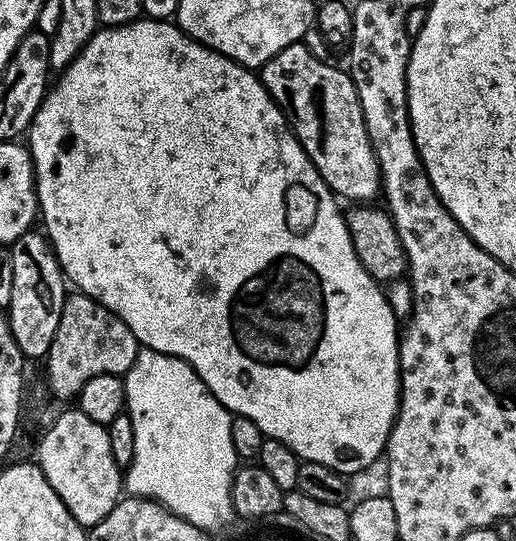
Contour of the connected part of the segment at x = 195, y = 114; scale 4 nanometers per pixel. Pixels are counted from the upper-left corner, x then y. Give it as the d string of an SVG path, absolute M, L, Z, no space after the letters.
M141 18L141 19L138 19L138 20L136 20L136 21L134 21L134 23L132 23L132 24L123 24L123 25L122 25L122 26L118 26L118 27L117 27L117 28L109 28L109 27L107 27L107 26L104 26L104 27L101 27L101 28L100 28L100 29L99 29L99 30L97 30L97 31L96 31L96 33L94 33L94 34L93 34L93 36L92 36L92 37L91 37L91 38L90 38L90 42L86 42L86 46L85 46L85 47L84 47L84 48L83 48L83 49L82 49L82 51L80 51L80 54L79 54L79 56L77 56L77 58L76 58L76 60L75 60L75 61L74 61L74 62L70 62L70 63L69 63L69 64L68 64L68 66L67 66L67 68L65 68L65 69L63 69L63 71L61 71L61 72L60 72L60 73L59 73L59 76L60 76L60 81L58 81L58 82L57 82L57 84L56 84L56 81L55 81L55 83L53 83L53 84L52 84L52 85L51 85L51 87L49 87L49 90L48 90L48 93L46 93L46 94L45 94L45 96L44 96L44 100L43 100L43 102L42 102L42 103L41 103L41 104L40 104L40 109L39 109L39 110L38 110L38 114L34 114L34 122L33 122L33 123L32 123L32 124L31 124L31 126L29 126L29 127L28 127L28 130L27 130L27 133L26 133L26 144L27 144L27 147L28 147L28 148L29 148L29 149L30 149L30 151L31 151L31 153L32 153L32 165L33 165L33 166L34 166L34 170L35 170L35 171L36 171L36 203L37 203L37 205L38 205L38 212L39 212L39 215L40 215L40 216L41 216L41 217L42 217L42 224L43 224L43 220L44 220L44 225L42 225L42 228L43 228L43 231L44 231L44 232L45 232L45 233L46 233L46 235L47 235L47 237L48 237L48 239L49 239L49 241L50 241L50 243L51 243L51 246L52 246L52 251L53 251L53 252L55 252L55 254L56 254L56 261L58 261L58 262L59 262L59 264L60 264L60 269L62 269L62 271L64 271L64 275L65 275L65 277L66 277L66 280L67 280L67 283L68 283L68 284L69 284L69 285L72 285L72 284L77 284L77 286L78 286L78 287L80 287L80 288L77 288L77 289L79 289L79 291L80 291L80 292L81 292L81 293L83 293L83 295L85 295L85 296L89 296L89 297L90 297L90 298L94 298L94 299L95 299L95 300L96 300L96 301L98 301L98 302L99 302L99 304L101 304L101 305L102 305L102 306L106 306L106 307L107 307L107 308L108 308L108 309L109 309L109 310L111 310L111 312L112 312L112 313L114 313L114 315L116 315L116 316L117 316L117 317L118 317L118 318L122 318L122 322L126 322L126 326L130 326L130 334L134 334L134 338L135 338L135 339L136 339L136 341L138 341L138 342L139 342L139 344L140 344L140 345L142 345L142 346L143 346L143 347L145 347L145 348L153 348L153 349L154 349L154 350L158 350L158 351L159 351L159 352L161 352L161 353L162 353L162 354L170 354L170 355L171 355L171 356L176 356L176 357L177 357L177 358L179 358L179 359L180 359L180 360L184 360L184 361L185 361L185 362L186 362L186 363L187 363L187 364L189 364L189 365L190 365L190 366L191 366L191 367L192 367L192 368L193 368L193 369L194 369L194 371L195 371L195 372L196 372L196 373L198 373L198 375L199 375L199 376L200 376L200 377L201 377L201 378L202 378L202 382L203 382L203 383L204 383L204 385L206 385L206 387L207 387L207 388L209 388L209 389L210 389L210 390L211 390L211 391L212 391L212 393L213 393L213 394L214 394L214 398L218 398L218 402L222 402L222 406L223 406L223 407L224 407L224 408L226 408L226 409L228 409L228 411L229 411L229 412L231 412L231 413L233 413L233 414L235 414L235 415L238 415L238 416L245 416L245 417L246 417L246 418L250 418L250 422L254 422L254 426L258 426L258 430L262 430L262 431L263 431L263 432L264 432L264 435L265 435L265 437L267 437L267 439L270 439L270 440L277 440L277 441L278 441L278 442L282 442L282 443L283 443L283 444L285 444L285 445L286 445L286 446L290 446L290 450L294 450L294 454L295 454L295 455L296 455L296 456L299 456L299 457L300 457L300 459L301 459L301 461L305 461L305 460L309 460L309 461L310 461L310 462L322 462L322 466L330 466L330 467L331 467L331 468L332 468L332 469L333 469L333 470L334 470L334 471L335 471L335 472L338 472L338 473L341 473L341 474L349 474L349 473L348 473L348 472L360 472L360 471L362 471L362 470L363 470L363 468L368 468L368 467L370 467L370 466L371 466L371 464L372 464L372 463L374 463L374 462L375 462L375 460L376 460L376 459L378 459L378 458L379 458L379 456L380 456L380 459L381 459L381 457L383 457L383 456L384 456L384 455L385 455L385 452L386 452L386 449L387 449L387 446L388 446L388 435L389 435L389 434L390 434L390 430L391 430L391 429L392 429L392 427L393 427L393 426L394 426L394 422L395 422L395 421L396 421L396 412L397 412L397 411L398 411L398 409L400 409L400 337L401 337L401 333L400 333L400 332L399 332L399 331L398 331L398 328L397 328L397 332L396 332L396 325L398 325L398 319L397 319L397 318L396 318L396 316L395 316L395 314L394 314L394 310L392 310L392 309L391 309L391 306L390 306L390 302L389 302L389 301L388 301L388 299L387 299L387 297L386 297L386 296L385 296L385 289L384 289L384 288L383 288L383 287L381 287L381 285L380 285L380 284L379 284L379 283L378 283L378 282L377 282L377 280L375 280L375 279L374 279L374 278L373 278L373 277L372 277L372 275L371 275L371 274L369 274L369 273L368 273L368 271L366 271L366 269L364 269L364 267L363 267L363 266L362 266L362 262L361 262L361 261L360 261L360 259L359 259L359 258L358 258L358 254L357 254L357 253L356 253L356 251L355 251L355 250L354 250L354 242L353 242L353 241L352 241L352 239L351 239L351 238L350 238L350 230L349 230L349 229L348 229L348 222L347 222L347 219L346 219L346 216L345 216L345 213L344 213L344 212L343 212L343 211L342 211L342 208L341 208L341 212L340 212L340 208L339 208L339 206L338 206L338 205L336 205L336 203L338 203L338 200L337 200L337 197L336 197L336 196L335 196L335 195L334 195L334 193L333 193L333 192L332 192L332 191L331 191L331 190L330 190L330 189L328 189L328 184L327 184L327 183L326 183L326 182L325 182L325 180L324 180L324 179L323 179L323 178L322 178L322 174L318 174L318 170L317 170L317 169L316 169L316 167L315 167L315 166L314 166L314 162L310 162L310 158L309 158L309 157L308 157L308 155L307 155L307 154L306 154L306 150L305 150L305 149L304 149L304 148L303 148L303 146L301 146L301 145L300 145L300 143L299 143L299 142L298 142L298 138L297 138L297 137L296 137L296 136L295 136L295 135L294 135L294 133L292 133L292 130L291 130L291 128L289 128L289 126L288 126L288 120L287 120L287 118L285 118L285 116L284 116L284 111L283 111L283 110L282 110L282 109L281 109L281 108L279 108L279 107L278 107L278 105L276 105L276 104L275 104L275 102L274 102L274 101L273 101L273 100L272 100L272 95L270 95L270 94L269 94L269 92L267 92L267 91L266 91L266 89L265 89L265 88L264 88L264 84L263 84L263 82L261 82L261 80L260 80L260 77L259 77L259 75L257 75L257 73L256 73L256 72L255 72L255 71L253 71L253 69L250 69L250 68L243 68L243 66L242 66L242 65L241 65L241 64L236 64L236 63L235 63L235 62L233 62L233 61L232 61L232 60L228 60L228 59L227 59L227 58L226 58L226 57L224 57L224 56L223 56L223 55L222 55L222 54L218 54L218 53L217 53L217 52L216 52L216 51L214 51L214 50L213 50L213 49L212 49L212 48L207 48L207 46L206 46L206 45L205 45L205 44L200 44L200 43L198 43L198 41L196 41L196 40L192 40L192 39L190 39L190 37L188 37L188 35L186 35L186 34L185 34L185 32L184 32L184 31L182 31L182 29L181 29L181 28L180 28L180 27L179 27L179 26L177 26L177 25L176 25L176 24L175 24L175 23L172 23L172 22L169 22L169 21L167 21L167 20L149 20L149 19L147 19L147 18Z

